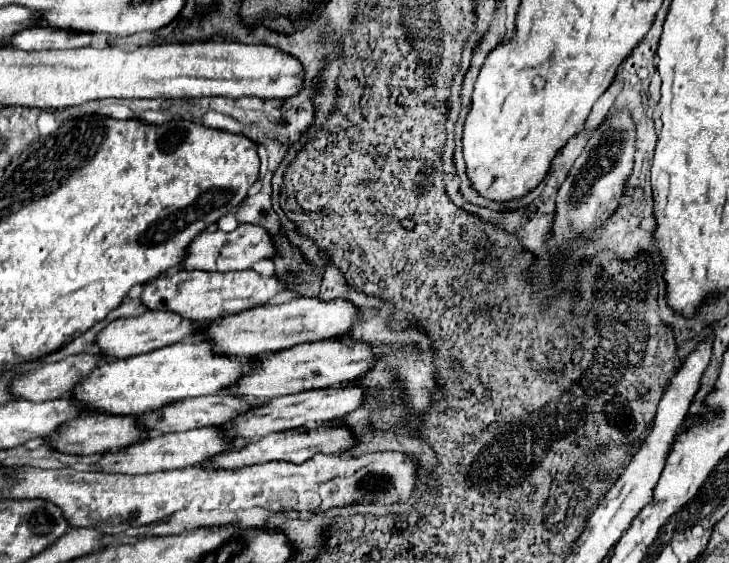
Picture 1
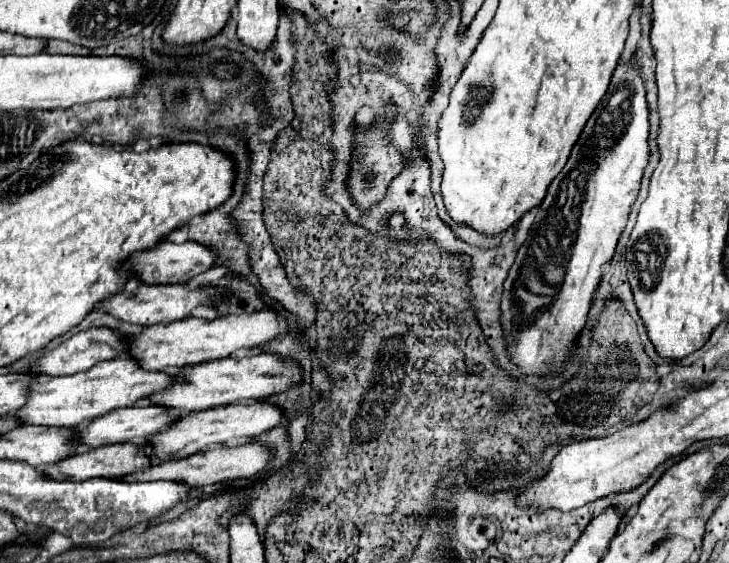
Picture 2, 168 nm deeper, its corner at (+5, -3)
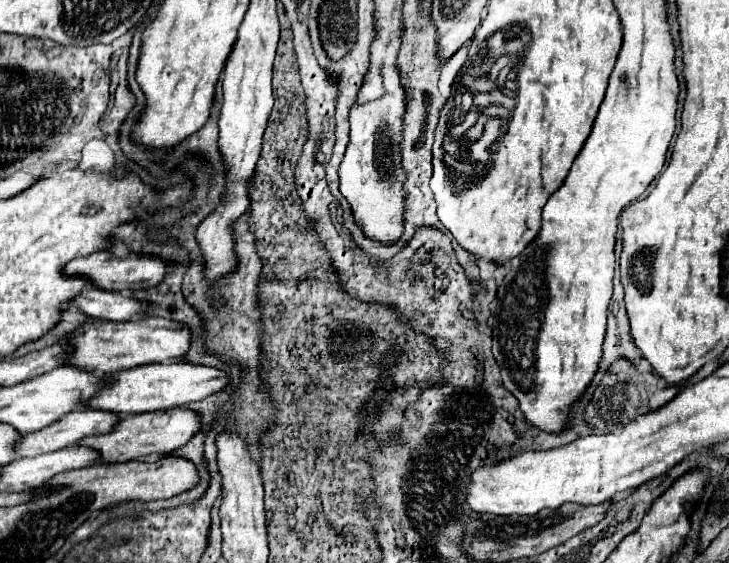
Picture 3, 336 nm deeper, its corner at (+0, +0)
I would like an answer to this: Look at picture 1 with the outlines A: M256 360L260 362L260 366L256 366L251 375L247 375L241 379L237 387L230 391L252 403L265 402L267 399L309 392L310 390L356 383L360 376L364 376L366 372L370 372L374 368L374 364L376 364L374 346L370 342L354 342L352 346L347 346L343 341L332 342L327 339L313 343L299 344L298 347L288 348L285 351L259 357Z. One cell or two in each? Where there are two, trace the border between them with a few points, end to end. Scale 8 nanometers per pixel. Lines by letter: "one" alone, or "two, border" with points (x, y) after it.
A: one

